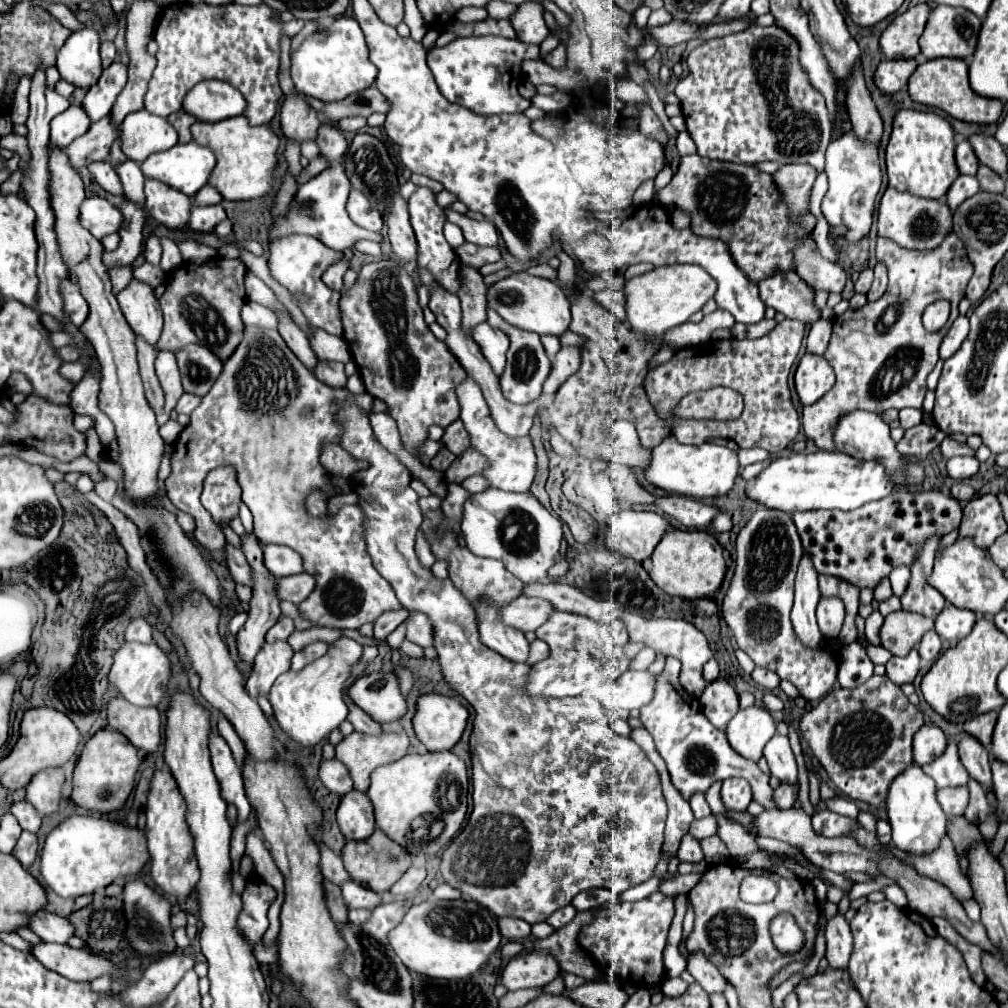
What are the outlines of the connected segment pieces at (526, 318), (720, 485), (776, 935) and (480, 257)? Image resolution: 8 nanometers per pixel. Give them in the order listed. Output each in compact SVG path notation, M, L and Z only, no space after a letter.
M516 272L506 280L496 282L488 288L488 306L494 308L506 322L518 326L522 330L530 330L536 334L552 334L562 336L570 326L570 300L564 290L546 278L536 278L526 272Z
M666 436L662 444L652 450L652 462L646 470L648 482L654 486L680 496L690 498L716 498L732 490L738 476L738 456L734 450L720 444L702 444L702 446L684 446L674 436Z
M778 914L770 922L770 936L780 954L798 954L804 948L804 932L792 914Z
M468 242L458 246L456 254L466 266L474 266L476 270L480 270L484 264L500 260L498 248L482 248L482 246L474 246L474 244L468 244Z

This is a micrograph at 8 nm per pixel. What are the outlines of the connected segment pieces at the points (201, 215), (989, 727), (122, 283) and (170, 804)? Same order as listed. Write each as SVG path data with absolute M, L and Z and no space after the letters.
M194 204L188 218L188 228L194 232L212 232L218 222L226 220L226 212L220 204L214 206L198 206Z
M986 712L986 714L970 718L968 722L964 722L962 728L964 728L964 732L974 734L986 746L986 750L990 750L992 748L992 732L994 732L994 726L996 726L996 718L998 718L998 712Z
M126 268L126 270L114 270L114 274L110 276L112 278L112 292L114 294L120 294L130 282L132 282L132 268Z
M156 770L146 804L146 840L150 854L150 876L154 884L174 898L190 896L194 882L198 882L198 862L194 862L190 830L186 826L186 804L176 786L176 780L166 770Z

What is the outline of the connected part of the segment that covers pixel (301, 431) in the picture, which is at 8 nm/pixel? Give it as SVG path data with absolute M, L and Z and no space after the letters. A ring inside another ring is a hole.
M246 326L244 340L236 348L236 352L224 362L222 374L214 382L212 390L202 398L198 410L194 410L194 414L190 416L190 424L178 436L176 448L172 452L172 474L166 478L168 498L178 510L194 516L194 538L208 550L222 548L222 531L210 522L210 514L200 502L204 478L208 476L208 472L220 466L232 466L238 472L238 480L244 488L244 504L254 516L256 538L262 544L284 544L288 548L294 548L304 558L304 570L316 576L314 592L310 594L310 598L306 598L306 602L300 604L302 618L314 622L316 626L360 628L362 624L372 622L386 610L402 608L394 594L394 588L372 566L372 558L366 550L362 508L358 504L342 506L336 514L324 514L320 518L312 516L306 510L306 498L316 490L322 490L328 498L336 496L332 476L322 466L320 454L324 446L342 442L342 434L346 432L346 428L344 422L338 418L340 410L346 402L352 402L362 408L364 414L370 414L372 400L374 398L368 392L352 394L346 388L334 390L322 384L312 370L304 368L304 364L286 346L278 332ZM306 408L310 408L310 414L304 414Z

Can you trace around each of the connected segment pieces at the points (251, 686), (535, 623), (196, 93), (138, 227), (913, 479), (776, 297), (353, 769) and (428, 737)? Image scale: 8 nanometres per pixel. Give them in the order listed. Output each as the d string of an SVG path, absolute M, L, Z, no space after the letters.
M276 642L276 644L264 644L260 654L254 660L254 668L250 672L250 678L246 682L246 692L252 698L268 696L274 680L290 670L290 658L292 648L288 642Z
M518 596L512 602L508 602L506 606L500 606L498 616L506 626L528 632L528 630L536 630L538 626L542 626L542 622L546 622L550 610L554 610L554 608L550 608L550 602L542 602L540 598Z
M204 80L186 94L184 110L190 110L198 120L216 122L246 112L246 98L232 84L222 80Z
M126 202L122 204L122 214L124 214L124 222L120 226L120 244L116 250L112 252L104 252L102 254L102 262L106 266L106 272L110 272L112 268L124 268L124 266L132 266L132 262L140 256L142 252L142 226L144 226L144 212L138 204L134 202Z
M852 410L848 414L842 414L834 426L834 444L836 444L836 450L844 452L844 454L850 454L858 460L876 460L876 462L882 462L886 466L886 470L890 470L894 482L896 482L896 488L900 486L906 486L906 484L920 484L924 480L924 470L922 466L910 466L906 468L904 462L902 462L902 454L896 450L896 442L892 442L890 438L890 428L886 422L882 422L882 418L874 412L866 412L866 410Z
M776 270L770 278L760 280L758 288L762 302L786 318L802 320L806 324L820 318L820 312L814 308L812 290L794 272Z
M352 732L336 746L336 758L346 764L352 774L354 788L366 792L370 774L378 766L392 764L408 752L410 740L406 732L382 732L376 736Z
M424 694L418 698L414 730L420 742L430 750L450 750L462 736L468 722L466 706L452 696Z

